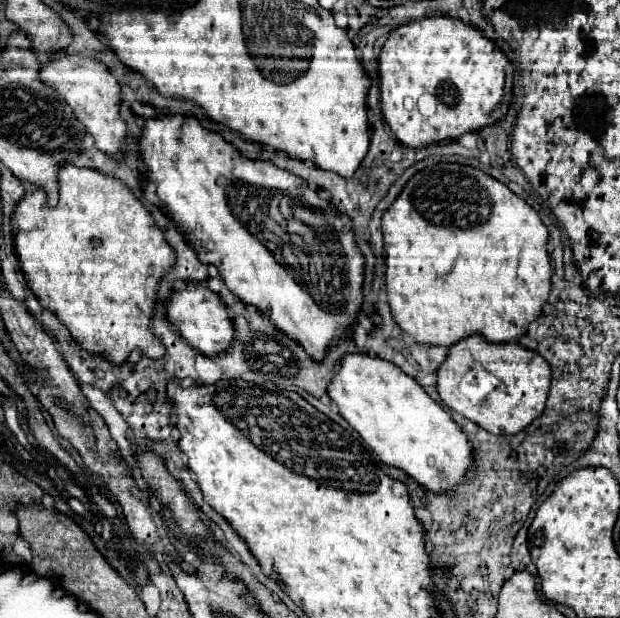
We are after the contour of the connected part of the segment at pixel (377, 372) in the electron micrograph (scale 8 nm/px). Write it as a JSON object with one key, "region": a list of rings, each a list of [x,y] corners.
{"region":[[[347,352],[341,358],[339,370],[333,374],[327,390],[331,402],[337,404],[339,414],[351,424],[353,430],[361,434],[361,438],[375,450],[381,462],[407,472],[411,478],[415,478],[421,486],[425,486],[431,492],[453,490],[463,480],[467,468],[471,466],[471,444],[467,436],[451,420],[451,416],[393,362],[387,362],[379,356]]]}

